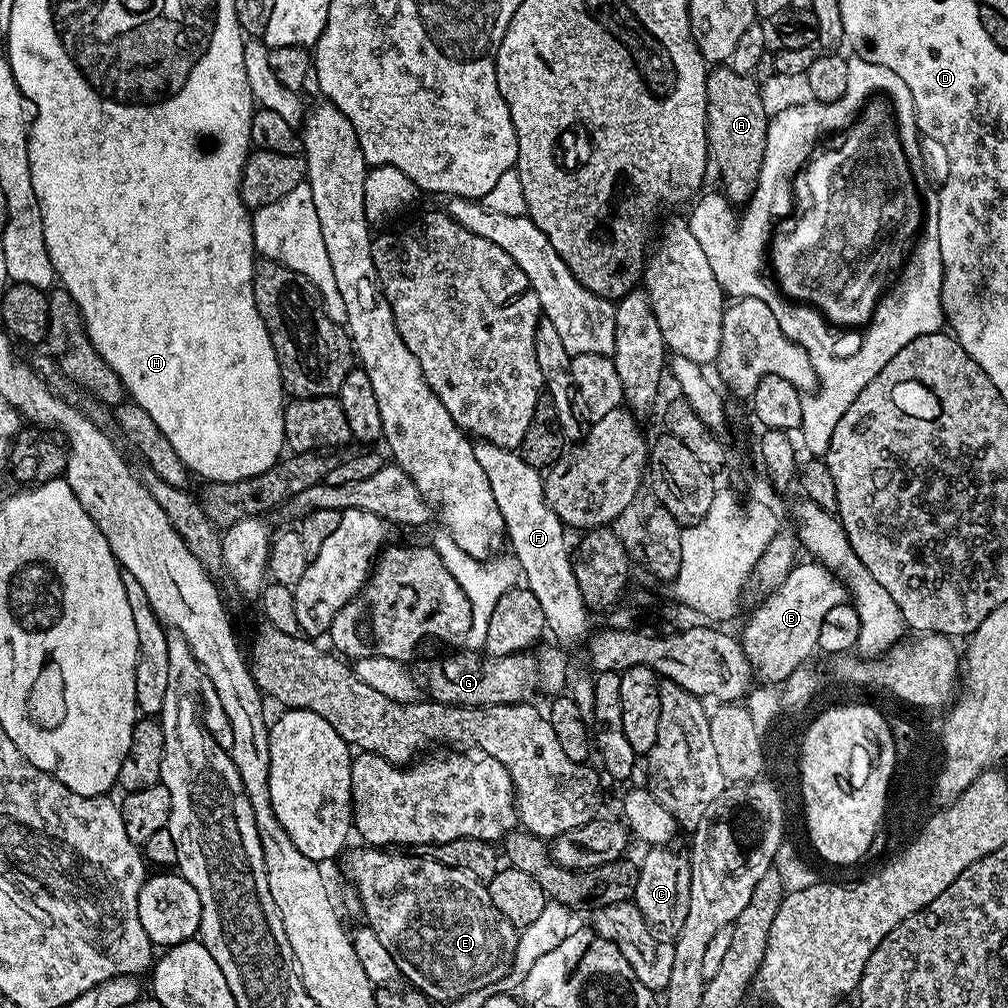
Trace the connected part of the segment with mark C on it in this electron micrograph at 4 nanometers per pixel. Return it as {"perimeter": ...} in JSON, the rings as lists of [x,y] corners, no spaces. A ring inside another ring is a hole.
{"perimeter":[[[651,847],[639,861],[638,885],[632,902],[646,918],[651,930],[661,939],[674,940],[685,925],[689,913],[691,866],[689,855],[674,851],[674,848]]]}

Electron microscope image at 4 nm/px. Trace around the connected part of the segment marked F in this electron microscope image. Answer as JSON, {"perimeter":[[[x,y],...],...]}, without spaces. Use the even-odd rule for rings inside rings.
{"perimeter":[[[483,442],[474,443],[474,458],[478,458],[487,480],[490,481],[490,490],[494,490],[494,502],[498,502],[498,510],[502,510],[506,540],[512,543],[511,555],[522,573],[523,583],[534,594],[534,598],[538,598],[538,603],[542,605],[547,631],[550,636],[552,632],[553,638],[556,639],[553,641],[560,646],[576,644],[580,639],[583,641],[589,635],[588,616],[590,616],[590,609],[584,604],[582,590],[578,590],[578,578],[574,578],[570,544],[568,548],[568,540],[564,537],[566,525],[560,521],[558,514],[554,514],[554,510],[544,497],[544,476],[541,470],[535,469],[534,466],[528,466],[520,457],[519,451]]]}

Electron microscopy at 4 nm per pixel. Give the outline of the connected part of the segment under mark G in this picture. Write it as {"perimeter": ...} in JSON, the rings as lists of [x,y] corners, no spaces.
{"perimeter":[[[479,651],[456,652],[444,668],[440,664],[428,664],[424,676],[428,679],[431,699],[451,708],[477,708],[495,704],[523,704],[538,692],[536,661],[528,652],[516,652],[513,656],[485,658]]]}

